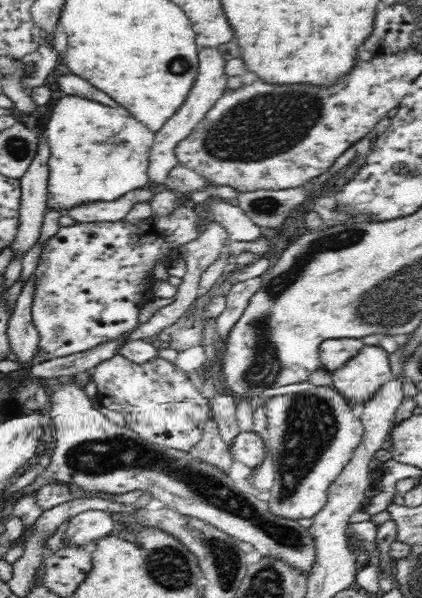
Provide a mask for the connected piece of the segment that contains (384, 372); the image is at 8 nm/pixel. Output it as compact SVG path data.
M364 345L343 367L331 372L331 387L349 403L363 404L385 383L395 379L388 356L379 345Z

